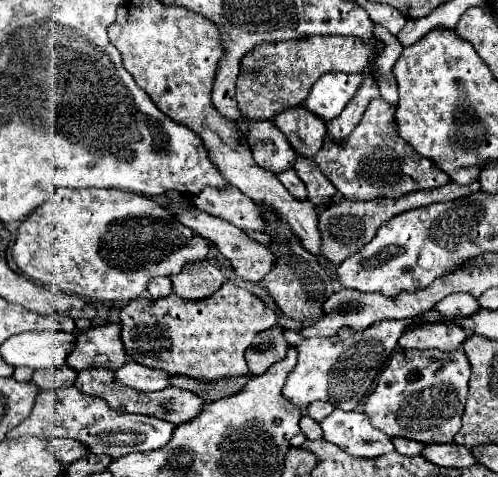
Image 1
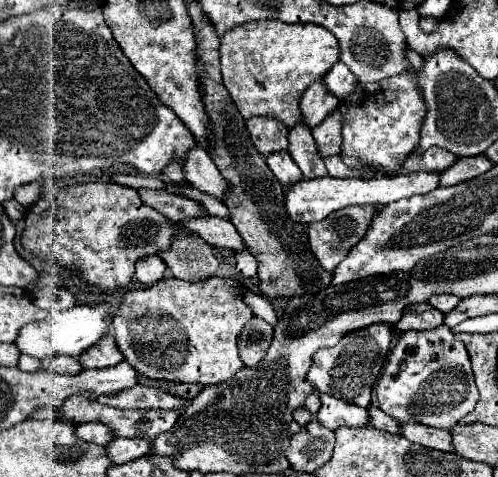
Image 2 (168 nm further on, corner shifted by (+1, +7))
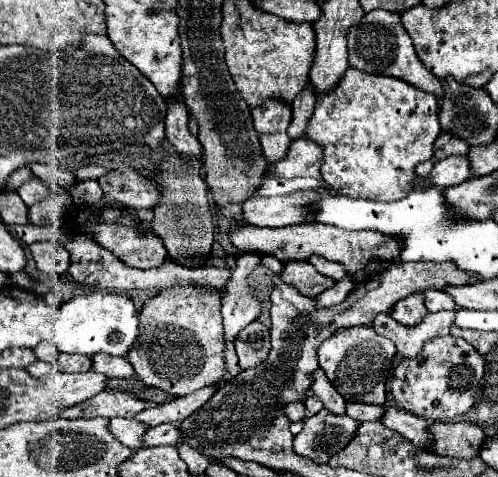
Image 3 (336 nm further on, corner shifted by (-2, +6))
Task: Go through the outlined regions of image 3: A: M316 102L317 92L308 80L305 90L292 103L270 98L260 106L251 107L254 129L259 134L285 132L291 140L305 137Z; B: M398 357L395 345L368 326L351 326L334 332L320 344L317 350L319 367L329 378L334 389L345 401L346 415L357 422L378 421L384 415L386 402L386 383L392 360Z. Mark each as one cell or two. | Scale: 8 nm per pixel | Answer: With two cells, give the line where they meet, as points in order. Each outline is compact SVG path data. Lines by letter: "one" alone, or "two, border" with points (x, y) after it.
A: two, border (291, 103), (291, 119), (285, 131)
B: two, border (347, 402), (359, 401), (382, 405)

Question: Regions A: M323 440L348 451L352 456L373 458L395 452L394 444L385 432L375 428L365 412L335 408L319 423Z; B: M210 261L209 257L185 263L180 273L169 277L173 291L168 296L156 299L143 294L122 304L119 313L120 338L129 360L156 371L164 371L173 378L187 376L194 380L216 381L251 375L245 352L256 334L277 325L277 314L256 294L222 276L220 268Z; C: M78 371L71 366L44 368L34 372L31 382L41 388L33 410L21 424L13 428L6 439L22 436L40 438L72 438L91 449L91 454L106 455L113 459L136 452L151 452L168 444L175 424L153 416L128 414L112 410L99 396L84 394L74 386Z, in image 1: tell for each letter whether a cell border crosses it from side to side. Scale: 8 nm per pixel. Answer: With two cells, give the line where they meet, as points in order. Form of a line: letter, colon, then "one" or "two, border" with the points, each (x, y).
A: one
B: two, border (227, 279), (219, 288), (199, 299), (186, 299), (172, 291)
C: two, border (73, 386), (57, 389), (41, 390)

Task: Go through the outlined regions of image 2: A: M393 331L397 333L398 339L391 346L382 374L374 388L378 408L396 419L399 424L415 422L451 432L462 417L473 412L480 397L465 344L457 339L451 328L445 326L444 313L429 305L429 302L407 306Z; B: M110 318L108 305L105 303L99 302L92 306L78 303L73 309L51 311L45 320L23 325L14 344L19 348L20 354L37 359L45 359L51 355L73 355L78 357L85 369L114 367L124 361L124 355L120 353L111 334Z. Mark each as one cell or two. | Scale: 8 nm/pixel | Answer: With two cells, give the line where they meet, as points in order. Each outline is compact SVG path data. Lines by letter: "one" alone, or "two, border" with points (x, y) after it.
A: two, border (444, 324), (439, 324), (429, 329), (407, 330), (397, 333)
B: two, border (110, 333), (106, 333), (77, 356)

